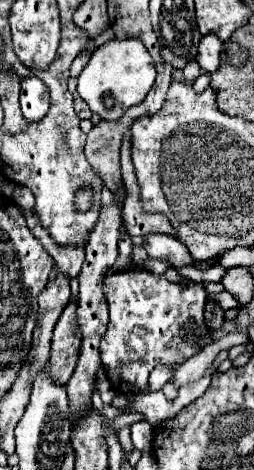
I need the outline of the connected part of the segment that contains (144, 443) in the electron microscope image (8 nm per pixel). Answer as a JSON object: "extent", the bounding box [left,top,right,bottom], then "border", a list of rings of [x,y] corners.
{"extent":[130,421,152,451],"border":[[[136,421],[130,425],[130,435],[138,451],[152,451],[152,425],[148,421]]]}

